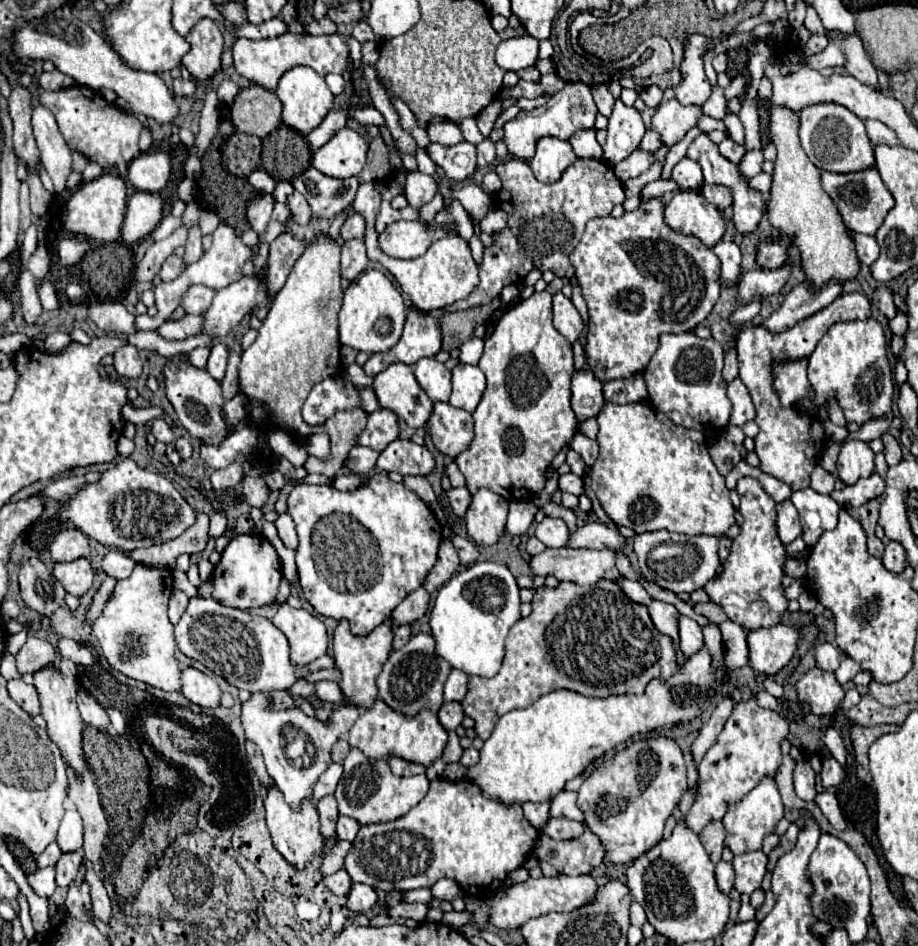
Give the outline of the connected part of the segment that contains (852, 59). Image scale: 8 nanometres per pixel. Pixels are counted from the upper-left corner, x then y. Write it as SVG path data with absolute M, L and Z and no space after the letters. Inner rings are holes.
M834 34L832 36L832 42L828 44L828 48L812 58L808 58L806 62L810 68L814 70L820 70L824 66L836 66L836 64L842 64L846 66L846 70L862 84L878 90L878 74L876 74L876 68L872 66L868 54L864 52L864 46L862 46L862 40L852 34L852 36L838 36Z

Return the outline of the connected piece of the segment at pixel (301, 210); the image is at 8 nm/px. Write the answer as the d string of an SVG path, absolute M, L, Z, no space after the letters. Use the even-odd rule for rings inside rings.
M294 190L290 196L288 196L288 200L286 200L286 204L288 204L288 208L290 208L290 212L292 212L292 220L296 222L296 224L308 224L310 222L310 206L308 206L308 202L304 200L304 196L298 192L298 190Z

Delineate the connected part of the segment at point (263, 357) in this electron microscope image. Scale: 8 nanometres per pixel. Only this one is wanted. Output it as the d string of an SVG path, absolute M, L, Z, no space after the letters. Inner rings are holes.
M324 232L314 234L304 254L296 260L286 284L276 294L256 340L246 352L242 352L240 362L240 394L262 402L270 426L282 428L294 438L300 436L300 440L314 432L330 434L332 458L318 460L310 456L304 464L308 472L320 472L330 478L334 478L342 468L350 448L354 446L356 434L366 426L366 412L362 410L338 412L322 426L308 426L302 420L302 404L310 388L328 376L342 374L338 340L338 312L344 296L340 286L340 246L340 240L334 240Z

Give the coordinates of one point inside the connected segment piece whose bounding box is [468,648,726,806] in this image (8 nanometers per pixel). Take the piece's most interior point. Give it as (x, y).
(532, 753)

